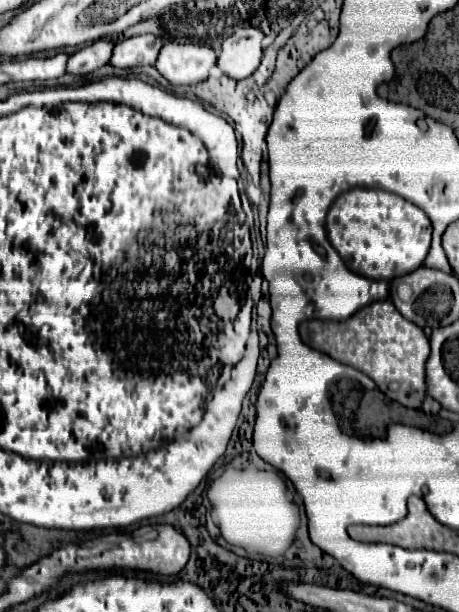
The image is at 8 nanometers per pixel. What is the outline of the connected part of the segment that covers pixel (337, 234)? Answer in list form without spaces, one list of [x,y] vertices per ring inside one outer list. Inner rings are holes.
[[[356,187],[332,203],[326,215],[326,233],[348,269],[370,279],[392,281],[396,275],[406,275],[424,263],[430,249],[432,225],[422,209],[400,195]]]

